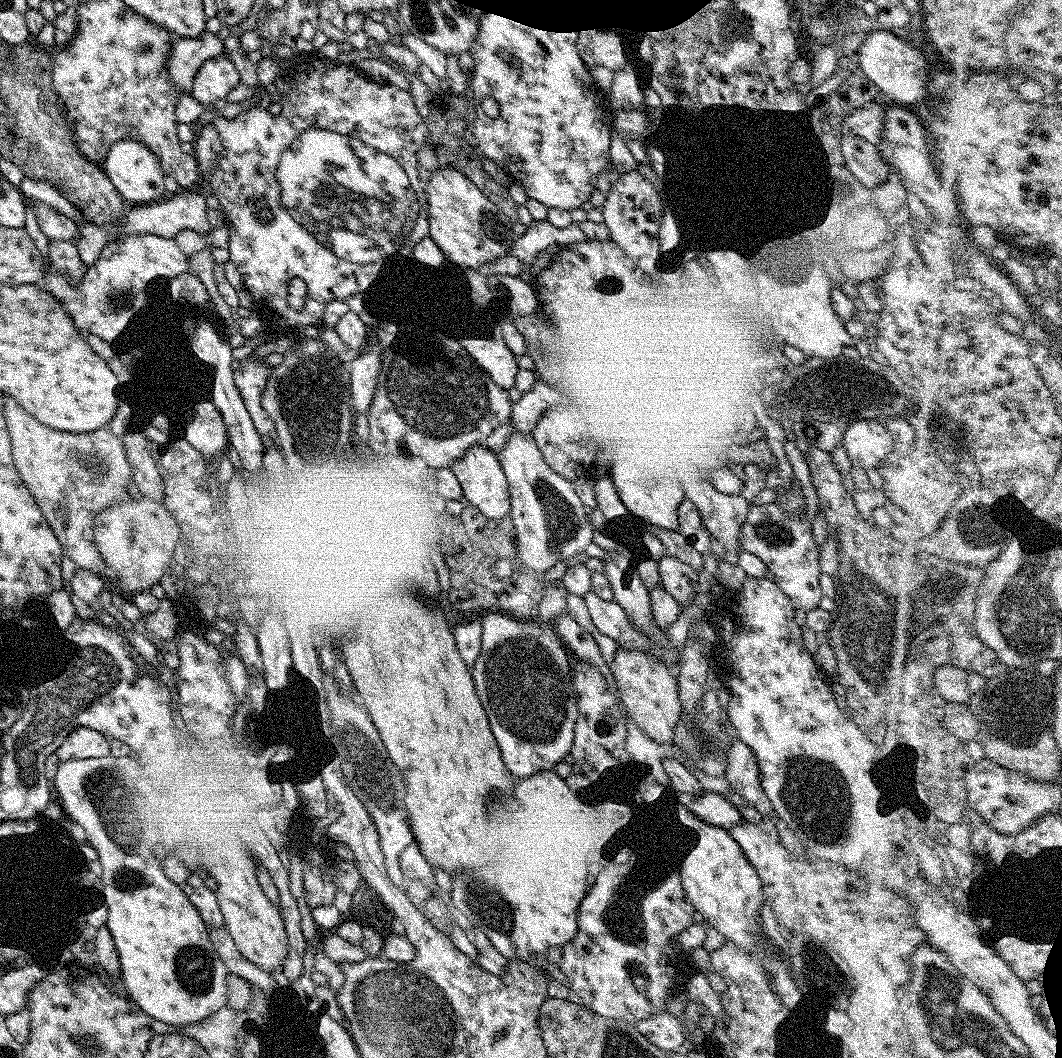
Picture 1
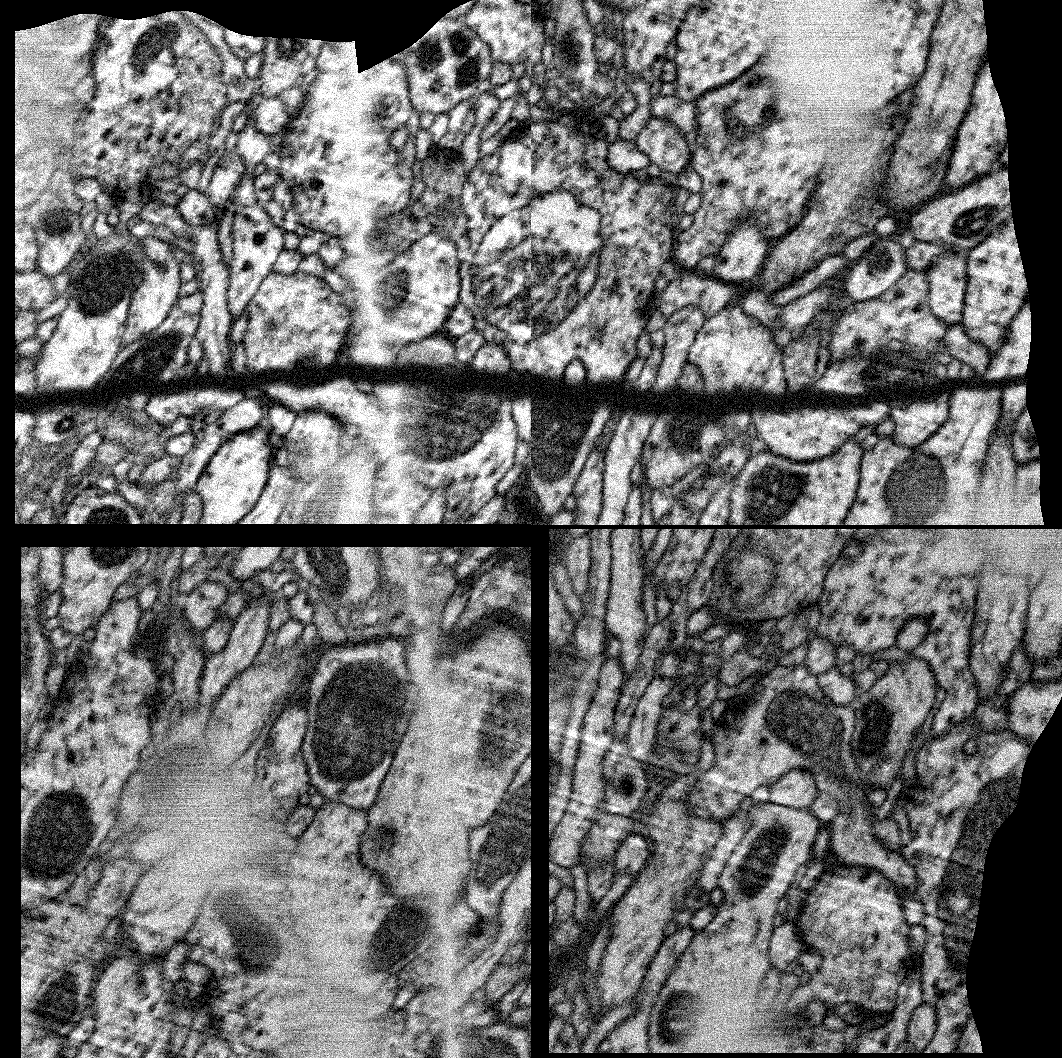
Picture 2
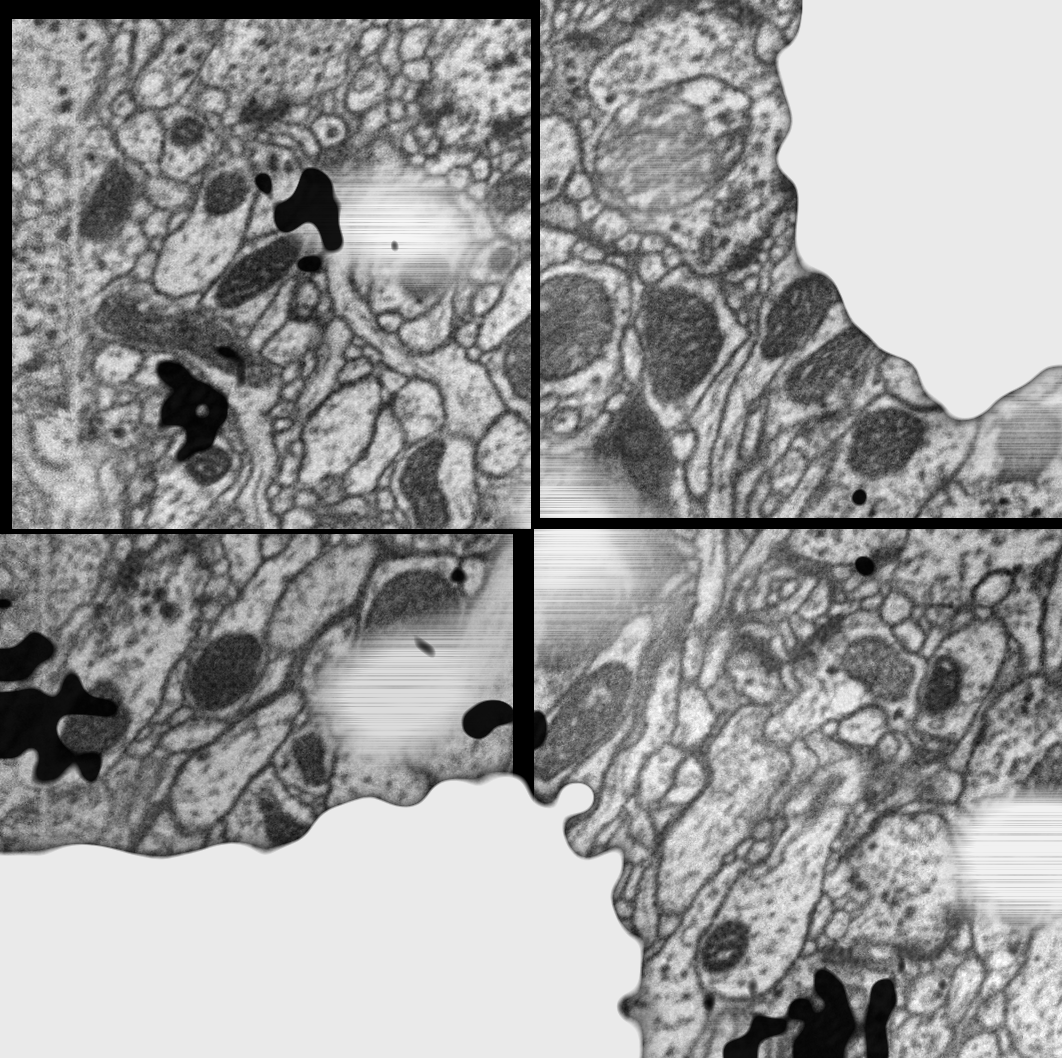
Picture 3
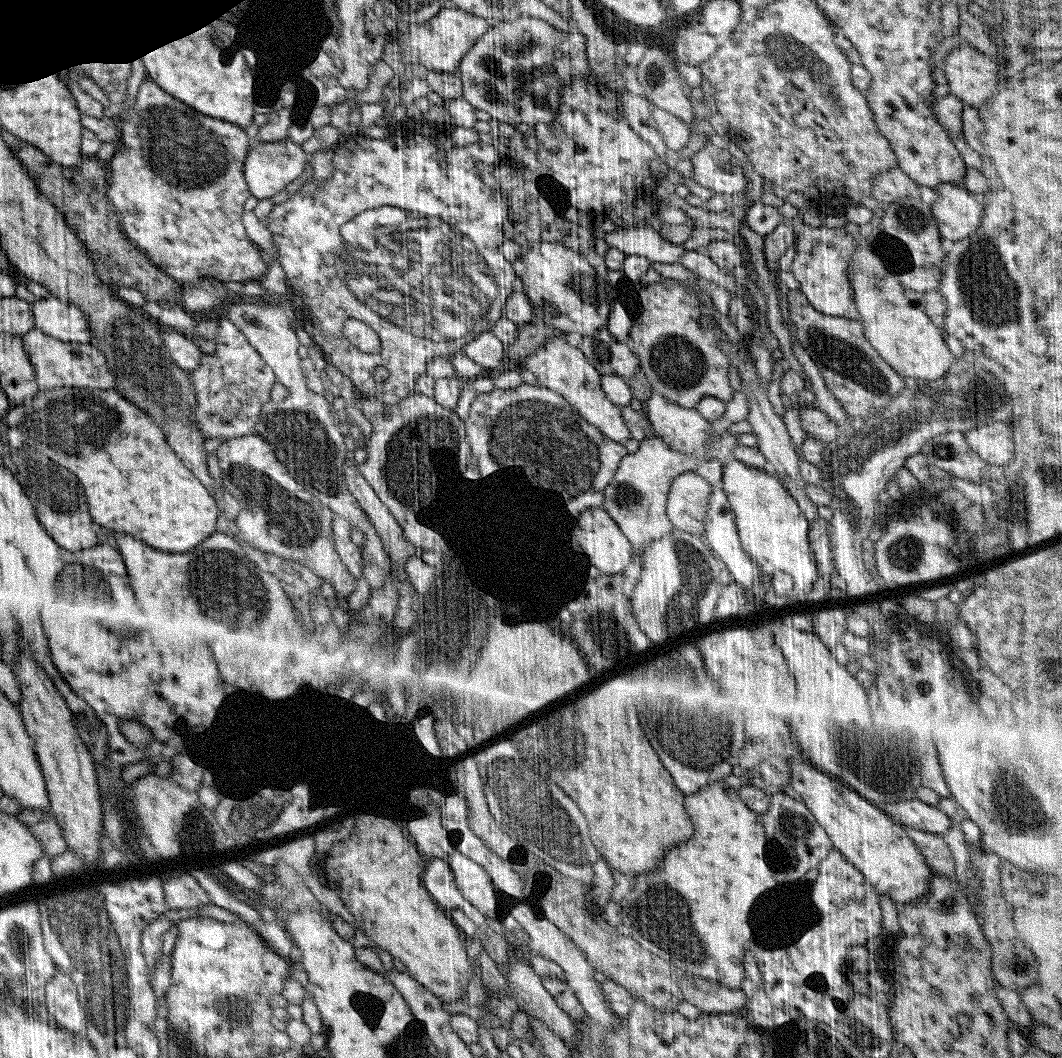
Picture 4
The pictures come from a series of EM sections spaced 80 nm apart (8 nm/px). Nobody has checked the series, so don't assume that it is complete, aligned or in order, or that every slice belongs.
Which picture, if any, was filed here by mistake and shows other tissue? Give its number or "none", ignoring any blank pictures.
none

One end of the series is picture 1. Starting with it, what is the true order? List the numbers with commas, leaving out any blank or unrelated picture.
1, 2, 3, 4

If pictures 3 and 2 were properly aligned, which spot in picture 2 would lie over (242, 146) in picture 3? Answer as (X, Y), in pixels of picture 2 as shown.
(110, 239)

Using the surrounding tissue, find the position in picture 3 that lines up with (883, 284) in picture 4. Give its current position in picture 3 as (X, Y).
(214, 202)

